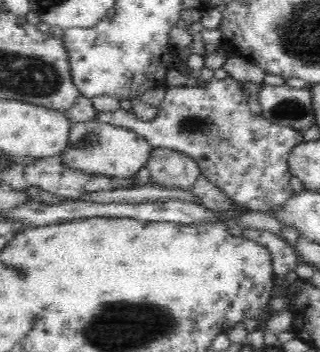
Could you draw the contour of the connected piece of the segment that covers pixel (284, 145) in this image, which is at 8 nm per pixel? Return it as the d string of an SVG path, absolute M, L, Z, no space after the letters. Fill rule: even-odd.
M232 76L217 80L213 79L211 82L208 82L206 84L206 89L204 91L188 91L188 89L184 89L182 91L182 105L178 103L180 99L176 97L176 89L180 89L180 86L174 86L172 88L166 87L165 90L165 100L161 101L161 104L157 107L157 113L156 117L150 121L142 121L132 110L125 111L122 108L116 110L116 111L108 111L108 112L97 112L96 119L98 119L100 122L108 123L110 125L114 126L120 126L123 128L128 128L132 131L135 131L138 135L141 135L144 137L146 141L150 145L152 145L153 148L168 148L168 149L174 149L176 151L180 151L182 153L185 153L189 157L191 157L193 160L196 161L196 164L199 166L199 169L201 170L201 174L206 176L208 180L212 181L216 187L218 187L225 195L228 195L232 201L236 203L238 207L240 207L241 210L246 211L255 211L255 212L272 212L277 211L277 209L284 208L285 202L287 200L290 200L291 197L294 195L293 189L290 186L290 166L288 166L288 159L290 157L290 152L292 151L293 147L296 147L298 143L302 143L303 141L303 133L302 131L294 130L292 128L281 126L276 123L272 123L270 119L266 119L262 113L253 113L252 110L250 110L250 105L248 104L248 95L246 95L245 90L242 86L243 82L239 80L235 80L232 78Z

